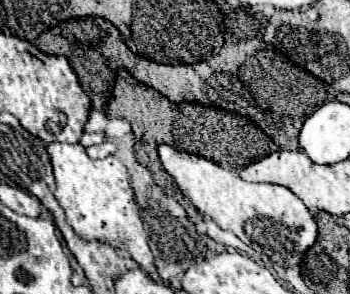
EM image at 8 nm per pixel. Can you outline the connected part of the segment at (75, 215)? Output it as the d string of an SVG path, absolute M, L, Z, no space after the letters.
M53 142L47 146L55 174L55 198L67 214L69 226L83 240L107 242L115 250L127 250L127 254L143 268L147 274L155 276L155 256L149 248L147 230L139 216L139 204L129 180L125 164L117 156L107 156L103 160L91 160L81 144L61 144Z

